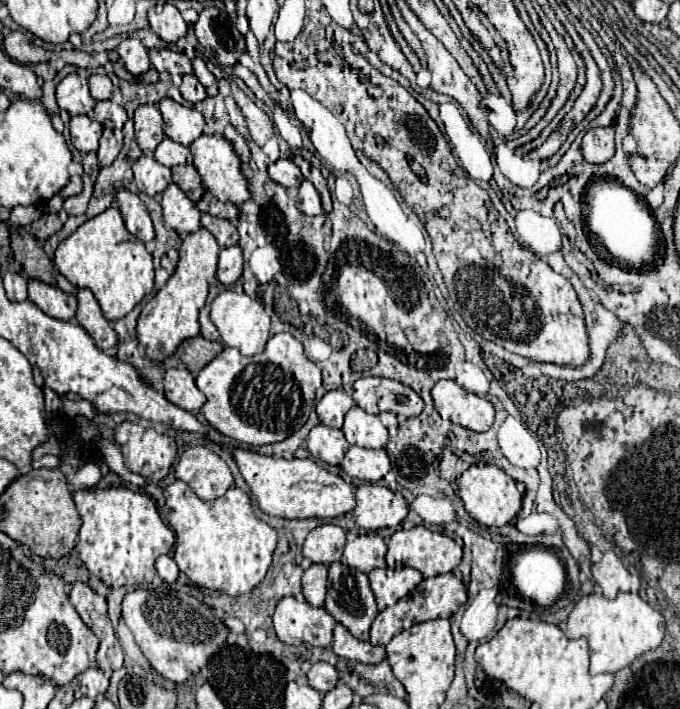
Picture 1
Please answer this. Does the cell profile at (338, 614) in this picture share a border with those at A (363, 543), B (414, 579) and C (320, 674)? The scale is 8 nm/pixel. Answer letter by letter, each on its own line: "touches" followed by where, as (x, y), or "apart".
A: touches (354, 568)
B: touches (372, 592)
C: apart

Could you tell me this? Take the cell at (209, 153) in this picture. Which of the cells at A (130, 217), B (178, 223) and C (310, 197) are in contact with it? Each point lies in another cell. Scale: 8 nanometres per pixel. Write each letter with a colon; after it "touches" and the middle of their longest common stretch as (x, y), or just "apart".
A: apart
B: apart
C: apart

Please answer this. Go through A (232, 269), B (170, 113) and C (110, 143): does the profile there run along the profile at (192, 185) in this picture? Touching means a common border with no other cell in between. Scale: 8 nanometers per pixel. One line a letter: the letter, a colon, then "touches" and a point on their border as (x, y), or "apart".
A: apart
B: apart
C: apart

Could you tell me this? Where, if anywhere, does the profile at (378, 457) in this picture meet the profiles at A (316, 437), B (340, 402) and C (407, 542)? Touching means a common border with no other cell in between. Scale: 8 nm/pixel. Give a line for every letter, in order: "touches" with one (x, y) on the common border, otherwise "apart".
A: touches (344, 455)
B: apart
C: apart

